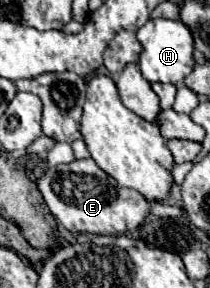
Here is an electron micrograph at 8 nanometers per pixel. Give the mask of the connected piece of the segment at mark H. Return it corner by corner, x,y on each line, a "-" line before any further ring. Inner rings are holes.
149,19
139,31
137,31
137,39
143,47
141,55
139,55
139,69
141,75
149,81
161,81
161,83
181,83
191,71
193,71
193,37
191,31
187,29
187,25
183,25
181,21
171,21
171,19

